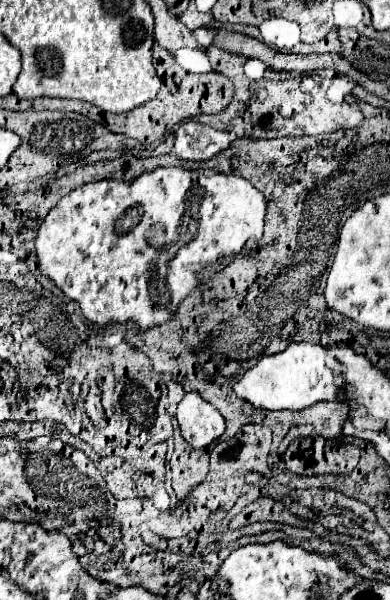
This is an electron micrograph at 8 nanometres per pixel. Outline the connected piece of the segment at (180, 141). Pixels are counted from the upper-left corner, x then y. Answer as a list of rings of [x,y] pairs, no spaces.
[[[186,122],[176,132],[174,154],[182,160],[208,160],[220,150],[230,148],[232,134],[214,130],[200,122]]]

